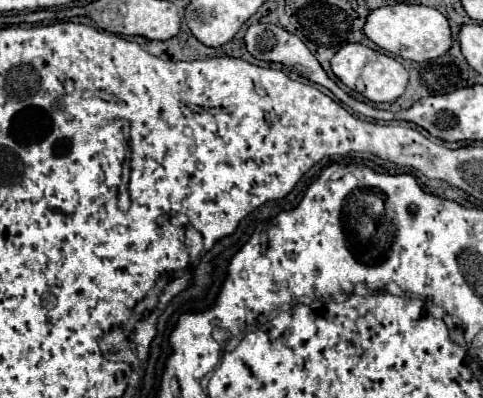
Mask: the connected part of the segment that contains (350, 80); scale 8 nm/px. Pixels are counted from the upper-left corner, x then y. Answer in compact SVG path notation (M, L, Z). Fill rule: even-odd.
M350 43L342 47L334 57L332 57L332 71L334 75L352 91L362 91L362 95L368 101L374 103L384 103L384 101L396 101L408 85L408 71L390 55L384 55L380 51L374 51L366 45L360 43ZM362 79L362 81L360 81Z

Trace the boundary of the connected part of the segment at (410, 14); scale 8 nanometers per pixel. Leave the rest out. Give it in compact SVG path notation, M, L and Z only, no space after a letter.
M392 3L380 9L370 11L364 35L374 41L378 47L410 61L430 61L444 55L450 49L450 27L446 17L432 7L424 7L418 3Z

